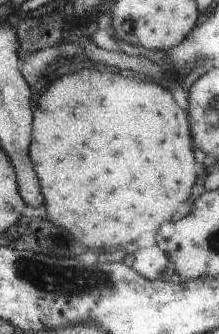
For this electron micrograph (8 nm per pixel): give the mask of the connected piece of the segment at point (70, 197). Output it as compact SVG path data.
M86 69L82 73L68 75L64 79L61 77L60 81L56 81L52 85L50 95L46 95L46 97L48 97L46 105L38 105L38 111L35 113L38 133L34 133L32 159L34 159L34 164L40 163L37 173L41 177L43 193L48 201L50 219L54 221L55 225L60 225L68 230L78 242L87 246L89 250L102 248L112 250L115 247L120 249L128 243L137 242L145 232L160 233L162 225L175 217L178 207L193 198L194 185L198 183L198 175L202 172L202 168L200 171L196 171L198 159L196 159L196 151L194 151L194 139L192 139L188 115L176 103L174 95L168 89L164 89L162 85L152 83L152 81L145 82L132 75L126 76L125 73L124 75L120 75L120 73L114 75L114 73L100 73L100 71Z

